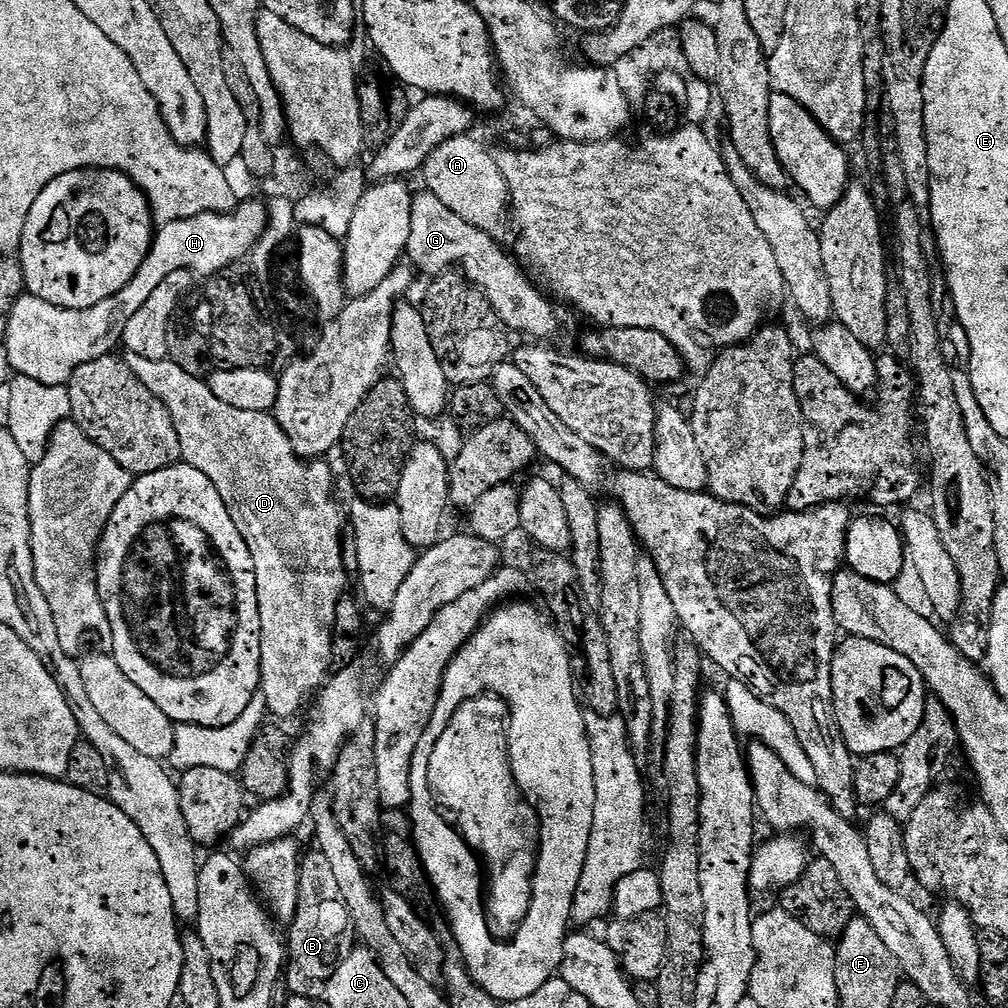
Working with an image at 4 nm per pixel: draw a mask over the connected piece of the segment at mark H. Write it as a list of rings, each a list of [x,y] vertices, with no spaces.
[[[248,200],[237,203],[233,212],[203,212],[194,218],[182,218],[178,222],[161,224],[155,229],[152,245],[150,246],[142,266],[130,278],[128,285],[118,294],[98,302],[98,306],[90,306],[86,310],[70,310],[59,308],[50,302],[42,302],[42,298],[31,294],[21,295],[7,315],[5,332],[2,343],[6,346],[6,354],[10,358],[10,366],[17,376],[29,376],[34,382],[42,382],[46,386],[67,385],[68,379],[78,370],[78,366],[86,366],[86,362],[94,362],[94,358],[102,358],[113,351],[115,344],[119,345],[124,339],[124,327],[142,306],[146,306],[150,294],[158,290],[158,286],[170,274],[178,270],[188,270],[197,277],[207,278],[216,272],[222,271],[226,266],[243,261],[252,248],[260,240],[268,222],[268,210],[263,203]]]

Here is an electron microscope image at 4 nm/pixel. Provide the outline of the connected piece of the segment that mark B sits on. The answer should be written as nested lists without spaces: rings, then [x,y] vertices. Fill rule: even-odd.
[[[319,850],[305,851],[302,856],[303,863],[312,869],[305,871],[298,878],[298,910],[294,914],[291,924],[287,925],[288,940],[286,936],[286,984],[288,980],[288,992],[293,996],[301,996],[307,1000],[316,1002],[328,991],[330,978],[334,978],[334,970],[338,970],[340,963],[348,957],[348,953],[354,947],[354,933],[350,914],[346,910],[346,898],[342,898],[342,889],[334,875],[334,869],[326,854]]]

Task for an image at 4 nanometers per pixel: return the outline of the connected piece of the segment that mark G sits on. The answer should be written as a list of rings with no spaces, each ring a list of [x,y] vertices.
[[[420,190],[413,195],[407,259],[412,259],[411,263],[417,269],[420,267],[422,271],[429,272],[432,278],[441,272],[459,269],[474,287],[480,289],[490,306],[494,306],[494,314],[498,314],[513,333],[521,332],[528,336],[524,338],[535,338],[540,342],[551,341],[548,339],[560,328],[560,320],[556,317],[557,305],[528,281],[527,274],[504,253],[503,247],[505,245],[493,240],[490,234],[458,218],[458,214],[434,198],[432,192]]]

